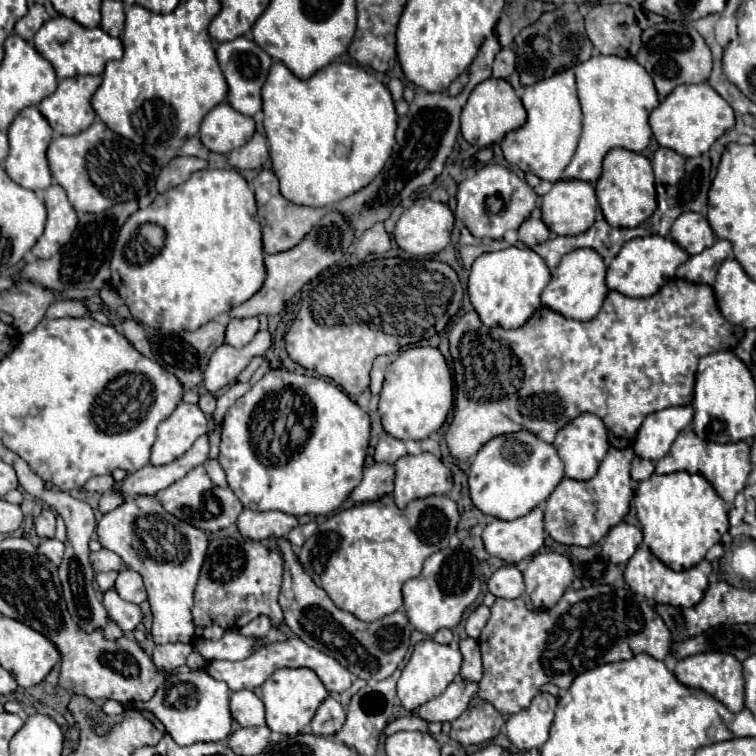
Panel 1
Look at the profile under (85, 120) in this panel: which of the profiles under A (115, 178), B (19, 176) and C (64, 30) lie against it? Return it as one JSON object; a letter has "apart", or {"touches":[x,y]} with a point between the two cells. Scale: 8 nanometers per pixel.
{"A":{"touches":[78,133]},"B":{"touches":[45,119]},"C":{"touches":[79,74]}}

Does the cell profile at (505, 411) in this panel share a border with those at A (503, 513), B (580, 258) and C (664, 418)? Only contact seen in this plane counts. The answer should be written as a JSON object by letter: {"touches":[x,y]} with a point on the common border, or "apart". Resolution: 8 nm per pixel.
{"A":{"touches":[510,433]},"B":{"touches":[576,319]},"C":{"touches":[652,413]}}

